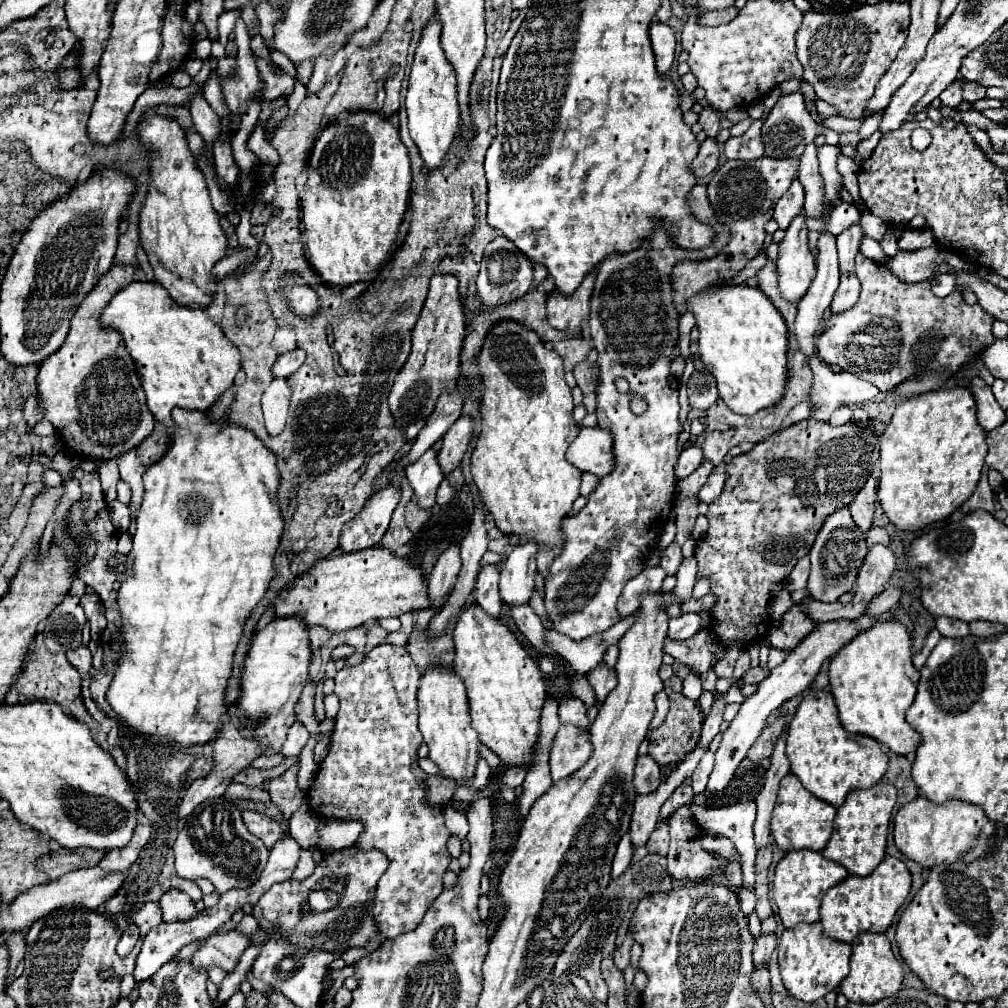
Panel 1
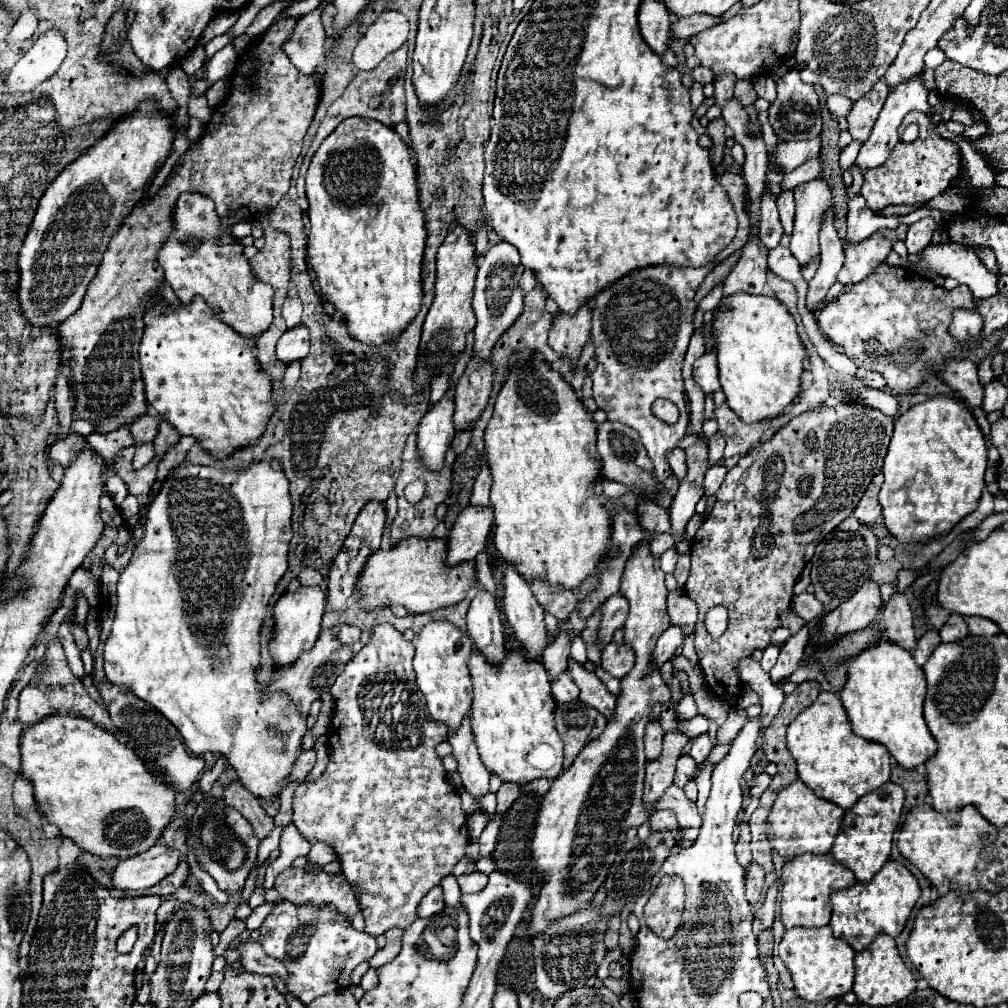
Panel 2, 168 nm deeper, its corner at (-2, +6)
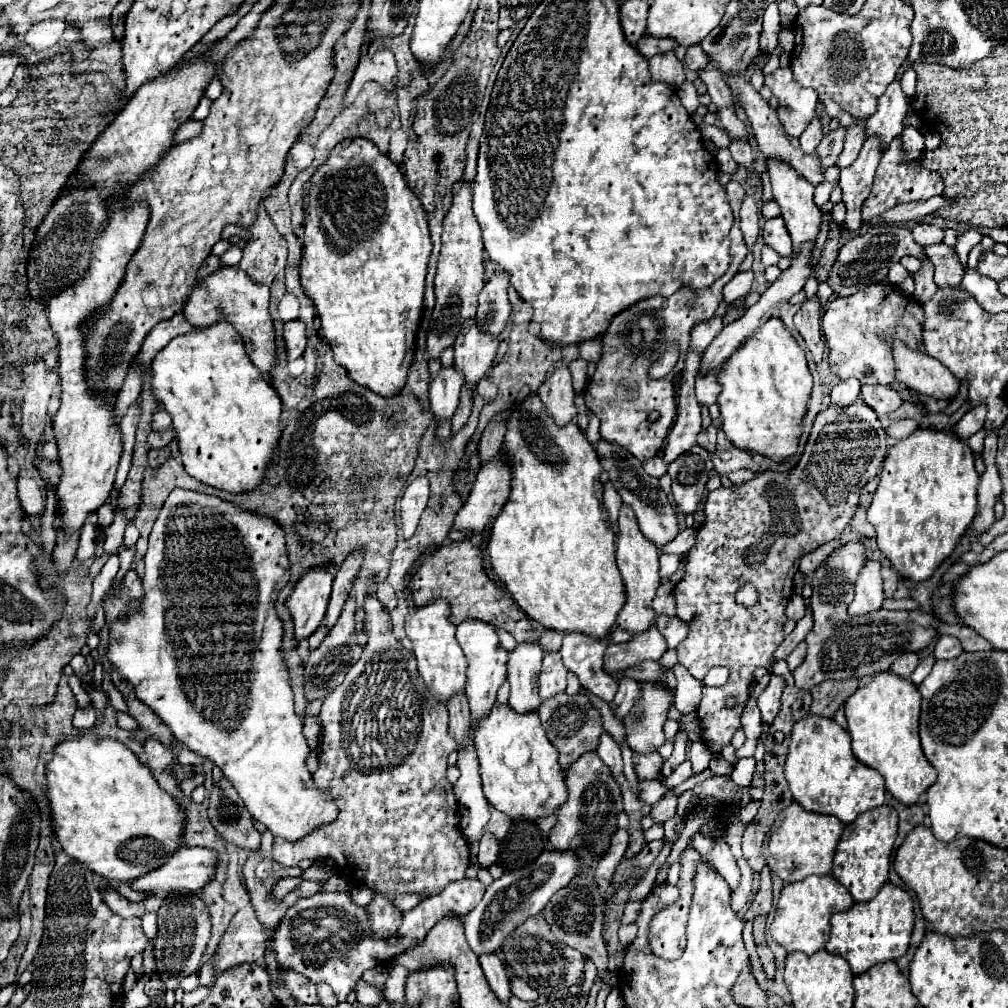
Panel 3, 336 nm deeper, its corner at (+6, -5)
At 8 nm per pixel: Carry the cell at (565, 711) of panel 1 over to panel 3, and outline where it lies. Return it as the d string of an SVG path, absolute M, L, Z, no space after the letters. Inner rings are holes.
M547 652L543 656L543 670L539 676L541 700L547 700L549 696L555 696L559 692L565 692L565 676L567 676L567 668L561 662L561 654Z

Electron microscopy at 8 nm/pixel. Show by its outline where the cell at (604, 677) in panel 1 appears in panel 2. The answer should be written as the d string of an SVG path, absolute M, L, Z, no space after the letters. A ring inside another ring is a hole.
M609 643L609 645L603 647L601 669L607 671L609 675L617 677L617 679L625 677L631 671L633 661L635 661L633 651L627 649L625 645L613 645L613 643Z

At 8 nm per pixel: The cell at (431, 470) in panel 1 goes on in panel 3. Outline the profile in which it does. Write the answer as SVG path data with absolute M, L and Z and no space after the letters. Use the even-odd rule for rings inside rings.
M453 366L441 368L439 374L429 384L429 400L431 410L437 422L451 418L457 404L459 404L459 390L461 390L461 372L453 372Z

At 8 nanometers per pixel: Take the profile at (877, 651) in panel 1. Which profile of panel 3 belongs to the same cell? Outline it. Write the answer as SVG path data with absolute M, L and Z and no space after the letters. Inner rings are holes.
M893 672L875 674L869 684L857 688L845 702L847 730L855 756L865 766L877 770L885 780L887 792L905 806L917 804L923 792L937 780L937 770L927 762L919 744L919 712L921 694L917 686Z

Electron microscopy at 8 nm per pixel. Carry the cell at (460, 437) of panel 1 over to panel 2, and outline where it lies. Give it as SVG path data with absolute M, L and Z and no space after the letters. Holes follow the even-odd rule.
M477 361L467 363L465 373L455 385L455 413L453 413L455 431L471 429L475 421L481 417L491 393L491 379L493 367L489 365L489 361L483 365Z

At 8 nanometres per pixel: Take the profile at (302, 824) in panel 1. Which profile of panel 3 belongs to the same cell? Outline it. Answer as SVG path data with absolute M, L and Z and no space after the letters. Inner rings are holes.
M310 879L303 880L300 883L300 888L296 888L286 895L286 904L290 907L300 898L307 898L316 894L319 891L321 882Z

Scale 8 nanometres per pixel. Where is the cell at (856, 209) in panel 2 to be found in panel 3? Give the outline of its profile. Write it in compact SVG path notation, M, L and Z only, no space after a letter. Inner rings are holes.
M871 136L863 142L859 158L849 168L841 170L839 186L843 190L843 202L847 206L845 226L853 234L861 232L861 226L863 226L863 222L861 222L861 204L871 192L873 176L875 176L879 160L881 160L879 142L877 142L875 136Z

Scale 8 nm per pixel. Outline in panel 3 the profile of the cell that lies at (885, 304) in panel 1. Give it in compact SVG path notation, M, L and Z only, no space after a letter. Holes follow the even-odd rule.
M869 284L861 292L835 298L823 314L823 332L827 346L831 350L829 364L831 370L841 378L857 378L861 384L893 384L895 362L891 348L885 342L887 336L903 340L909 348L921 346L921 322L923 310L915 298L905 298L899 294L897 286Z

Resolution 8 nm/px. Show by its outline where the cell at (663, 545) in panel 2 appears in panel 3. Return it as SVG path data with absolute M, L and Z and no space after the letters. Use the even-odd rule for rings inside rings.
M685 528L675 540L673 540L673 544L669 544L663 552L665 554L681 554L681 556L685 556L687 552L689 552L689 548L695 544L695 528Z

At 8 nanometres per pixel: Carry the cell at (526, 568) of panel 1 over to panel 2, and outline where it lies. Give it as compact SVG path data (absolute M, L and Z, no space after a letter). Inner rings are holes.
M507 563L505 575L505 595L503 609L509 625L521 647L527 649L525 657L539 659L545 649L545 623L543 623L543 607L537 603L535 595L525 577L515 569L515 565Z

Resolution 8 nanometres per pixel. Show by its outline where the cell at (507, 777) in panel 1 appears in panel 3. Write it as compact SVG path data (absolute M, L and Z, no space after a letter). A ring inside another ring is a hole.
M485 834L485 838L481 838L481 848L479 848L479 856L477 856L479 868L489 868L489 866L497 864L499 854L501 854L501 850L499 850L497 842L493 842L491 834Z

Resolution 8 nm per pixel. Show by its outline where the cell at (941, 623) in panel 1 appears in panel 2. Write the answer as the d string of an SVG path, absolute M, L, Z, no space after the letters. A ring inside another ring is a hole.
M951 615L949 619L947 619L947 623L941 627L941 641L943 643L951 643L951 641L959 641L959 639L963 639L967 633L969 633L969 629L967 629L967 625L965 625L965 619L961 617L961 615Z

